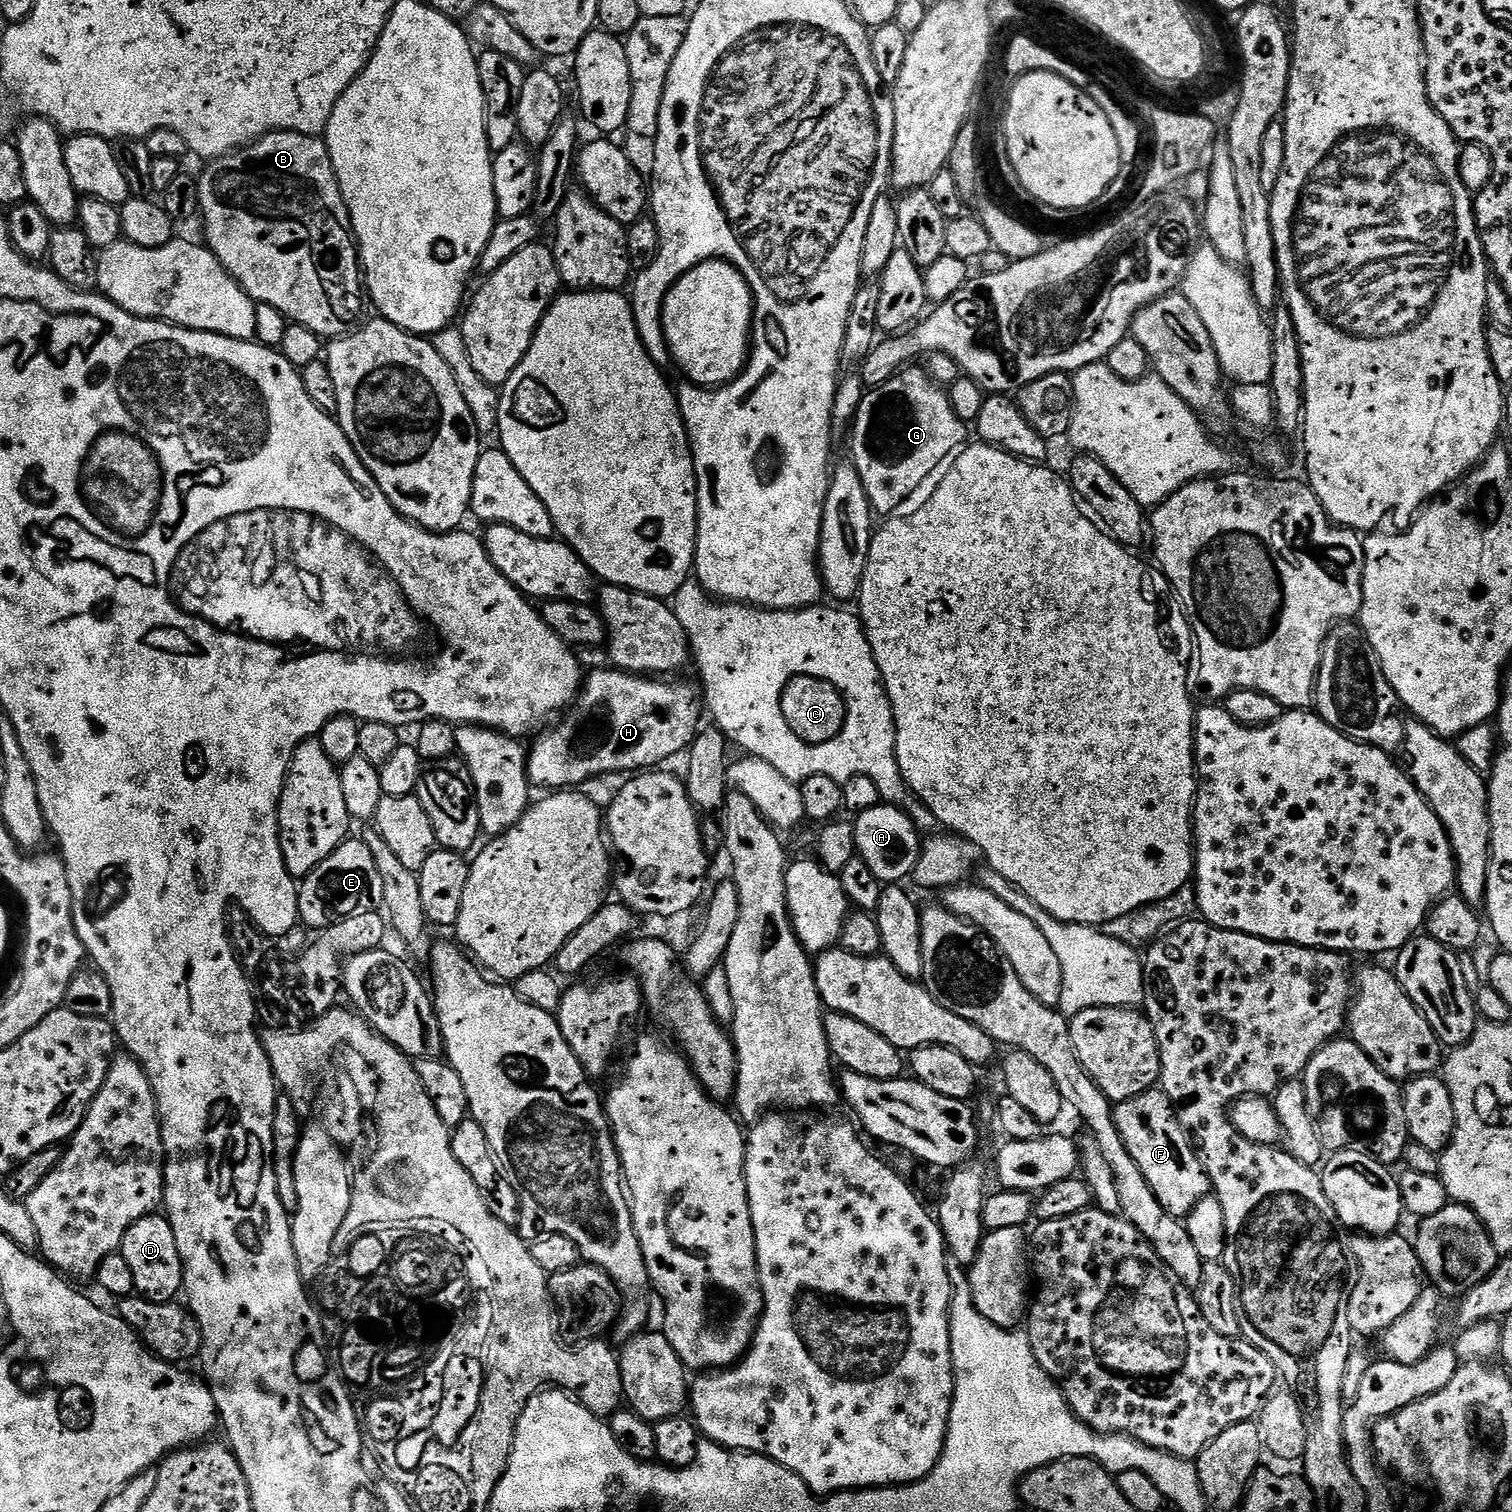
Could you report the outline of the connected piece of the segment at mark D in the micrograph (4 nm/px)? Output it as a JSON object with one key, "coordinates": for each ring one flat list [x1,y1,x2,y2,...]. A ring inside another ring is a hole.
{"coordinates":[[167,1215,143,1216,141,1220,134,1222,130,1226,130,1230,126,1230,118,1254,122,1258,126,1258,126,1263,130,1266,130,1274,134,1276,136,1292,143,1296,144,1299,163,1300,165,1302,172,1302,177,1299,176,1291,179,1293,184,1287,184,1268,180,1264,180,1255,174,1242,174,1230,170,1226]]}

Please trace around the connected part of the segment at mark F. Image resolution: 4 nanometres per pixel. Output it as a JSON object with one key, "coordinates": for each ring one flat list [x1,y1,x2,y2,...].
{"coordinates":[[1163,1090,1144,1092,1129,1100,1119,1101,1114,1108,1114,1122,1118,1126,1118,1134,1122,1134,1122,1142,1126,1150,1130,1150,1130,1158,1138,1162,1138,1170,1142,1170,1150,1190,1154,1190,1154,1198,1158,1198,1160,1205,1169,1214,1177,1218,1187,1217,1188,1212,1194,1210,1194,1206,1198,1206,1202,1198,1210,1195,1212,1183,1208,1181,1208,1175,1204,1172,1200,1157,1192,1141,1188,1139,1187,1132,1176,1119,1176,1112,1172,1108,1170,1098]]}

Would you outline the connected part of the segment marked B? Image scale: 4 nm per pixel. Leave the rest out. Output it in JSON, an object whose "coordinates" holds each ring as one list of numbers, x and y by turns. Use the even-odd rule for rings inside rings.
{"coordinates":[[267,132,259,140,252,141,248,147,227,152,216,160,207,161,203,167,204,173,199,173,198,176,200,185,198,190,198,198,200,199,198,216,201,221,204,219,205,238,203,237,203,239,206,241,206,247,218,258,218,262,222,262,224,269,240,283,244,293,251,300,255,300,257,304,274,306,274,310,281,312,285,320,306,326,322,338,349,336,350,333,361,327,362,321,365,319,366,280,362,275,360,253,352,231,352,219,348,216,348,207,332,165,327,143,319,136,307,136,297,132]]}

